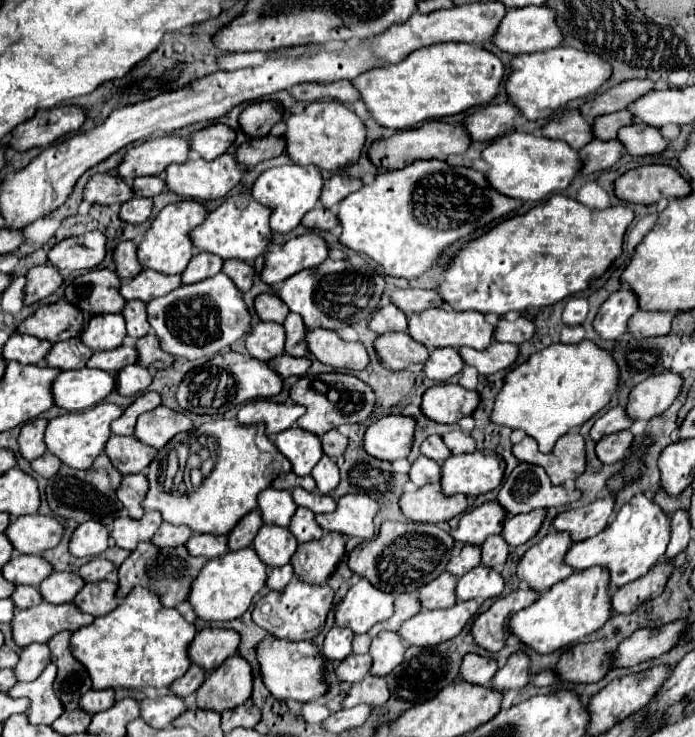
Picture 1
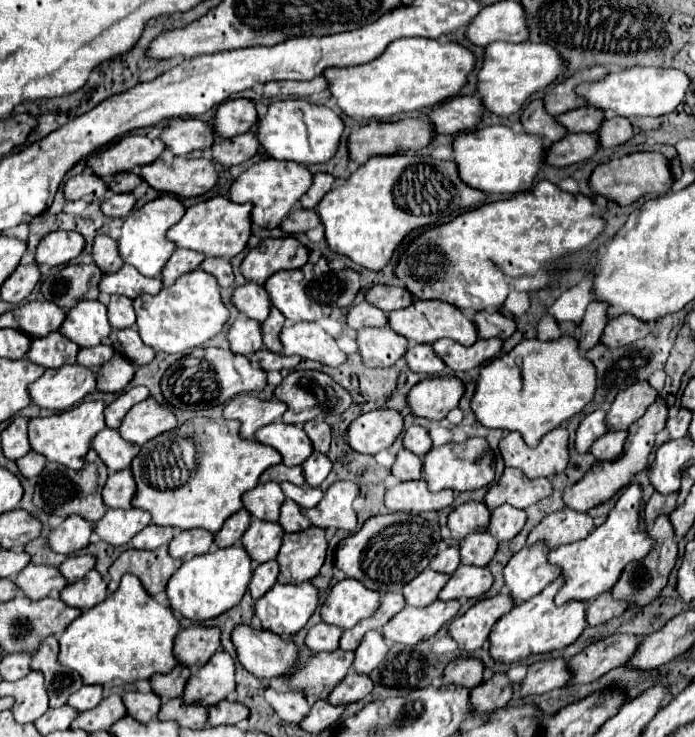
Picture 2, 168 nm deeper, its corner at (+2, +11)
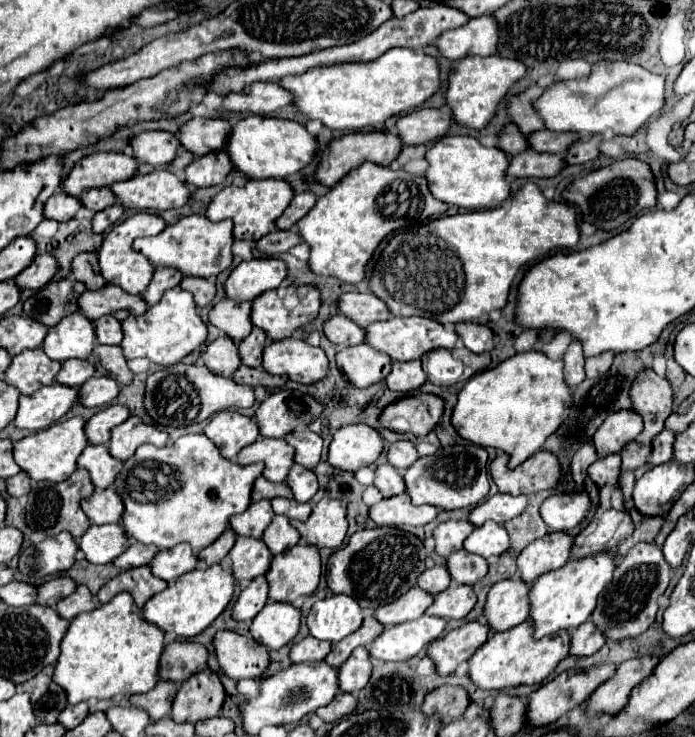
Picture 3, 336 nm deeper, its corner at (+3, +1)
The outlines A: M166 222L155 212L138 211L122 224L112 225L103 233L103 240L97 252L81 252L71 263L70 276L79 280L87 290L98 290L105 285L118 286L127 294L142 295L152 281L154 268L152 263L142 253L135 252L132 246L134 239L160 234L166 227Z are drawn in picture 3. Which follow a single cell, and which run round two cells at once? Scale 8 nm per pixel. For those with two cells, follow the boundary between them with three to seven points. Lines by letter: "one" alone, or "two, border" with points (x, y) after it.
A: two, border (97, 252), (99, 273), (106, 284)

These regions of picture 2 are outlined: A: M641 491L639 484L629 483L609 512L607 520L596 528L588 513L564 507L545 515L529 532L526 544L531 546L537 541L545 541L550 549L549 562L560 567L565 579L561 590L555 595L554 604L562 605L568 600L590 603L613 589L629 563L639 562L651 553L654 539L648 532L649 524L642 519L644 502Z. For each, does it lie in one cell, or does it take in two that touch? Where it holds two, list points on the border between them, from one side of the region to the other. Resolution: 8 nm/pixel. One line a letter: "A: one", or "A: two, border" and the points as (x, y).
A: two, border (594, 528), (581, 539), (550, 549)

